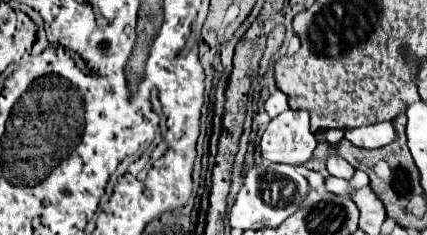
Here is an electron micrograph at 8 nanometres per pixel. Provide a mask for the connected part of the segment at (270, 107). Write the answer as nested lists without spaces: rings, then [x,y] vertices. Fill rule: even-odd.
[[[280,90],[270,92],[270,96],[264,100],[264,110],[266,110],[266,114],[268,114],[270,118],[278,116],[278,114],[284,112],[286,108],[288,108],[288,98],[286,98],[286,94],[282,94]]]

